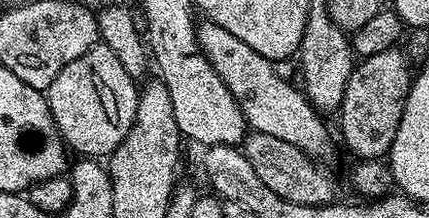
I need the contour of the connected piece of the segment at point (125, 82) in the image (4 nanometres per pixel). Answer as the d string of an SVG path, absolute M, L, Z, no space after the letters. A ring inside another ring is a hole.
M99 42L80 54L76 62L68 62L52 78L52 86L45 89L44 95L67 149L74 151L75 148L82 158L106 158L128 138L128 130L132 130L139 91L128 70L120 66L120 58Z

